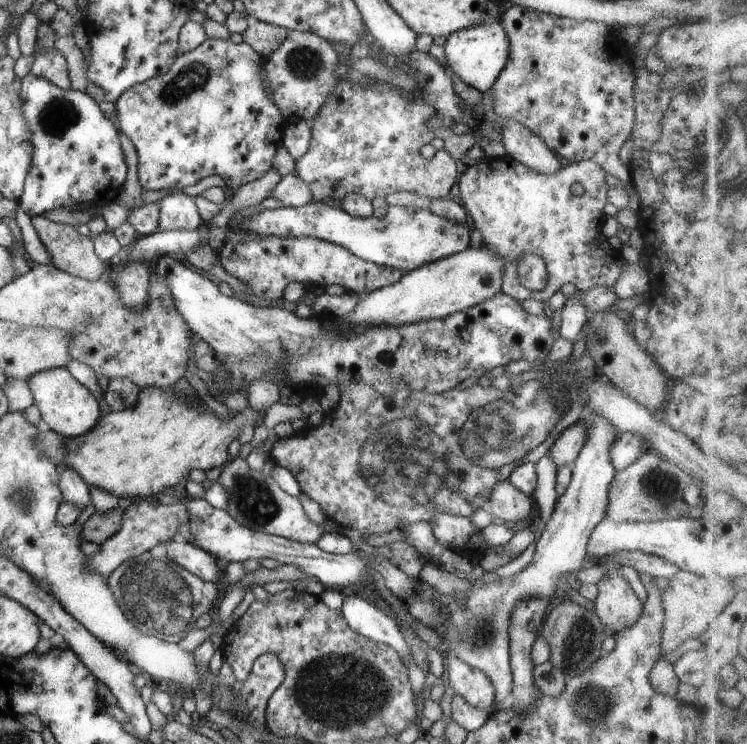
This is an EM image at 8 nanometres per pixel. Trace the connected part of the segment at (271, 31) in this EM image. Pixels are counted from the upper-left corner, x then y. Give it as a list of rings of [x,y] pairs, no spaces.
[[[251,16],[248,18],[248,24],[246,30],[242,33],[243,42],[249,44],[254,52],[264,59],[278,50],[290,34],[290,31],[286,28],[260,22]]]

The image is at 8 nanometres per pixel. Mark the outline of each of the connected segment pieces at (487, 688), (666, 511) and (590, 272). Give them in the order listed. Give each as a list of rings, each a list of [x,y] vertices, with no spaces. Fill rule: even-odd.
[[[450,652],[445,655],[446,670],[450,685],[455,694],[464,697],[472,706],[489,712],[493,709],[496,688],[481,670],[472,668],[468,663],[458,660]]]
[[[647,450],[640,458],[617,471],[609,486],[608,506],[604,518],[614,522],[658,522],[675,518],[700,519],[703,513],[703,495],[707,488],[693,479],[681,467],[672,464],[658,453]]]
[[[483,158],[474,165],[466,167],[457,180],[458,190],[464,202],[463,207],[470,218],[469,222],[473,229],[478,228],[482,234],[482,245],[486,250],[498,254],[504,262],[502,293],[516,298],[519,302],[523,302],[526,298],[533,298],[543,303],[549,301],[551,296],[568,282],[574,284],[578,291],[587,291],[597,286],[614,286],[624,272],[625,260],[621,252],[613,248],[602,233],[602,225],[606,219],[602,209],[608,203],[607,195],[610,190],[604,180],[605,174],[605,170],[596,166],[594,161],[590,164],[582,162],[582,170],[580,170],[580,164],[578,168],[576,164],[568,168],[564,165],[556,174],[542,174],[524,165],[503,162],[500,158],[488,160]],[[576,182],[584,187],[584,193],[581,196],[574,195],[570,190],[570,186]],[[522,254],[540,256],[546,263],[548,282],[542,290],[526,289],[520,284],[518,261]]]

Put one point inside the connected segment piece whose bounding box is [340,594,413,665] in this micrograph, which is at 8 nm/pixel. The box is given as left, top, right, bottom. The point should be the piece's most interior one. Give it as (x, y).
(365, 618)

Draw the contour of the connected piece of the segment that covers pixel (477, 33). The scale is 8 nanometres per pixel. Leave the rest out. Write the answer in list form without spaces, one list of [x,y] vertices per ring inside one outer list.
[[[492,22],[492,24],[478,24],[470,26],[464,30],[459,30],[450,36],[447,36],[444,45],[444,56],[450,66],[464,83],[479,92],[485,93],[490,90],[496,82],[498,75],[504,66],[508,64],[508,35],[504,32],[501,22]]]

